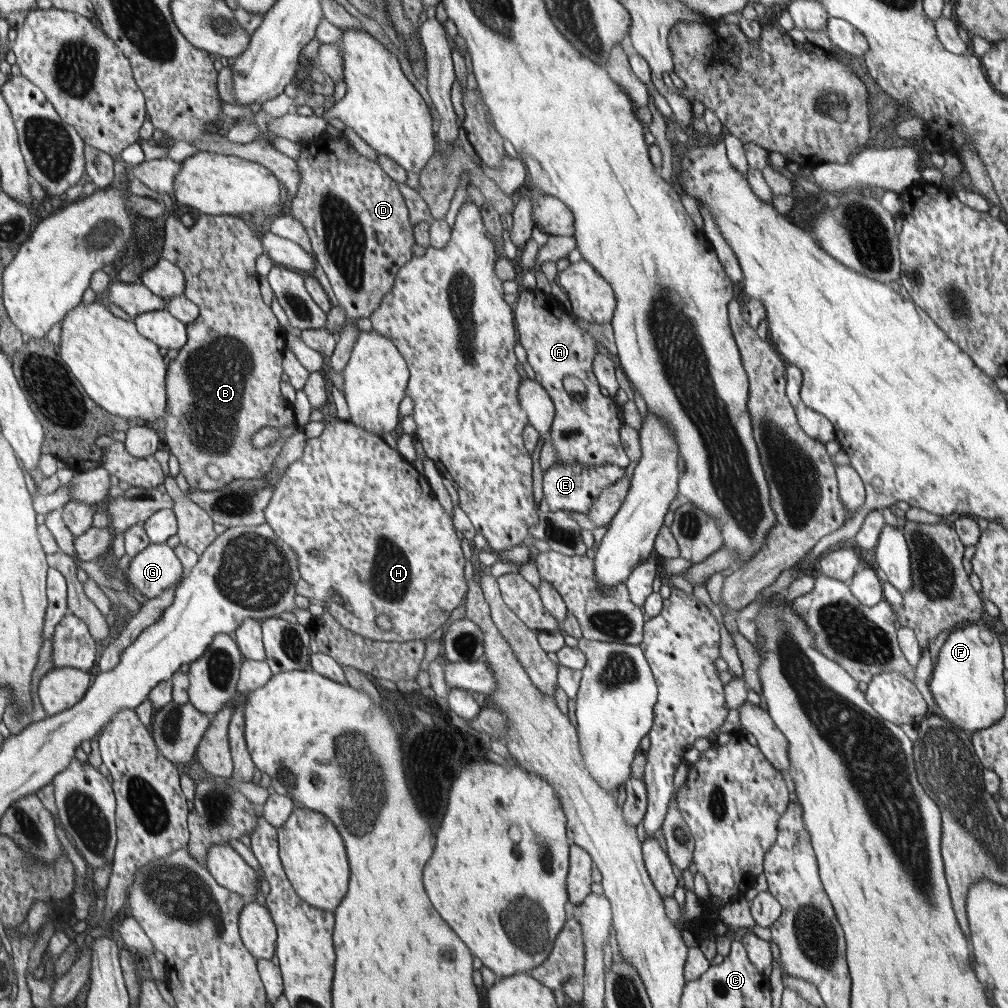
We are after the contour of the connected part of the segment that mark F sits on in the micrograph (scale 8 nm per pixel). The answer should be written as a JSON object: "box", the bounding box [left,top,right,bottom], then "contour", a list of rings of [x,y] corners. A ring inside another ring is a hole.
{"box":[928,623,1007,733],"contour":[[[983,623],[973,624],[961,630],[951,630],[945,633],[940,639],[938,660],[932,670],[932,677],[928,684],[935,703],[942,710],[944,718],[952,721],[962,730],[969,730],[975,733],[977,730],[991,727],[997,720],[1002,718],[1005,713],[1007,703],[1004,696],[1002,644],[998,636],[990,628],[986,628]]]}

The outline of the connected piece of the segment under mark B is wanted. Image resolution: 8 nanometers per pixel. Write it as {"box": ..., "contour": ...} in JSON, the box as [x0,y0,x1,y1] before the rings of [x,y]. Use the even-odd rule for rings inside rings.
{"box":[162,214,294,491],"contour":[[[200,214],[199,218],[195,220],[195,223],[191,227],[186,227],[179,220],[179,215],[171,215],[165,223],[164,234],[164,246],[162,248],[162,258],[175,263],[176,266],[183,271],[183,275],[186,276],[186,289],[183,292],[186,298],[189,298],[199,308],[198,318],[187,325],[187,344],[179,349],[179,353],[175,359],[170,360],[167,377],[167,394],[168,405],[164,420],[166,420],[166,444],[169,446],[170,452],[176,456],[180,464],[180,473],[182,473],[188,484],[192,489],[198,489],[201,491],[215,491],[223,489],[229,482],[238,479],[253,479],[265,476],[266,473],[271,470],[275,458],[281,453],[284,440],[278,442],[275,440],[273,444],[266,448],[258,450],[252,444],[252,436],[256,434],[261,428],[264,427],[276,427],[282,428],[288,425],[294,424],[294,410],[292,410],[291,402],[288,402],[281,391],[282,378],[282,365],[284,364],[285,356],[284,346],[286,346],[286,334],[284,329],[276,316],[272,314],[270,306],[264,304],[262,296],[260,296],[260,282],[258,282],[258,274],[256,274],[256,258],[262,254],[262,246],[260,246],[260,240],[257,236],[254,236],[254,232],[244,224],[244,220],[240,220],[240,216],[236,215],[221,215],[213,216],[210,214]]]}

